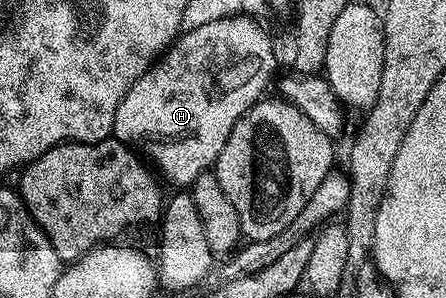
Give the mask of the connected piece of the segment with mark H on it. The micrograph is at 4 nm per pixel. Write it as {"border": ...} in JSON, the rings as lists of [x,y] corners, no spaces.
{"border":[[[235,16],[209,21],[208,24],[203,24],[194,31],[183,33],[175,41],[174,45],[162,55],[160,61],[151,66],[148,72],[144,72],[144,76],[140,76],[140,80],[136,80],[136,84],[132,88],[128,88],[124,100],[120,100],[120,108],[116,108],[113,137],[117,138],[118,141],[124,143],[126,146],[133,147],[139,155],[149,159],[156,167],[156,170],[156,165],[158,165],[159,171],[157,170],[157,173],[163,179],[166,177],[174,185],[174,188],[188,188],[194,183],[196,176],[207,173],[213,167],[214,162],[218,159],[220,152],[224,148],[224,144],[228,140],[228,136],[232,132],[232,128],[236,124],[236,120],[240,120],[240,116],[247,114],[253,108],[255,102],[259,101],[267,93],[267,91],[265,92],[266,85],[269,84],[270,77],[273,74],[274,42],[270,39],[269,32],[258,23],[258,20],[250,16]]]}

